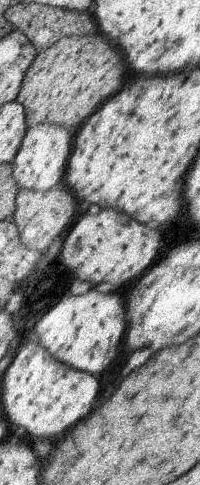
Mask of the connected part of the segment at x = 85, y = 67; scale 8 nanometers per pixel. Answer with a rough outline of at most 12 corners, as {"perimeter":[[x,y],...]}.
{"perimeter":[[97,31],[40,51],[18,99],[74,132],[127,81]]}

